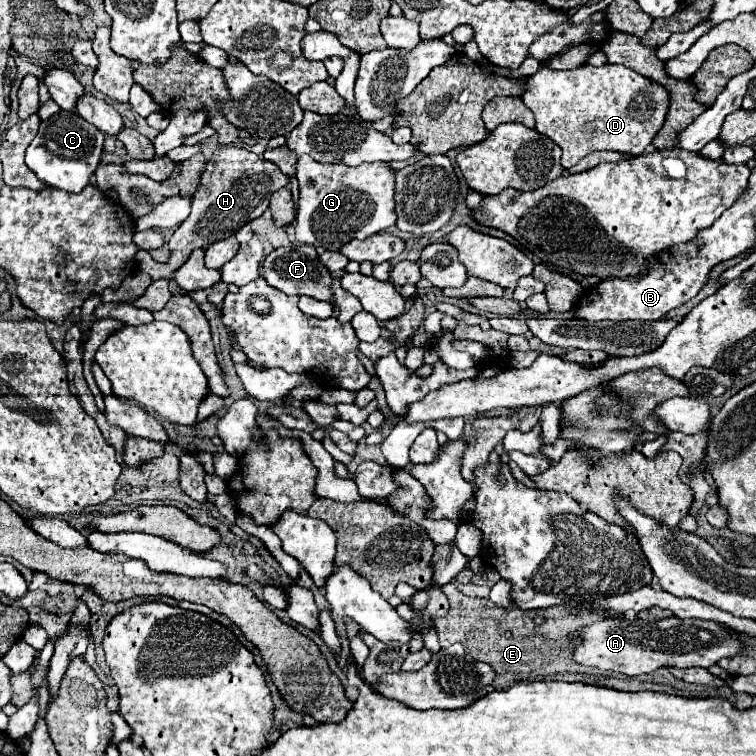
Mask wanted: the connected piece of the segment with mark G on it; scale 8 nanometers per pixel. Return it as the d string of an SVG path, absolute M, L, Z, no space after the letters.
M310 157L298 159L296 179L300 183L296 241L312 247L338 251L352 239L364 239L396 223L396 171L388 163L366 163L348 167L344 163L318 163Z

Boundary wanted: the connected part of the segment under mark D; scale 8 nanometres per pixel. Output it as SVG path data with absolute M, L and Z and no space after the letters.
M586 63L570 71L552 71L542 65L532 77L528 77L528 91L522 95L522 101L532 109L536 117L536 131L548 135L554 143L562 147L562 165L564 169L570 169L592 151L642 155L662 127L670 99L668 91L662 85L630 71L624 65L606 63L602 67L594 67Z

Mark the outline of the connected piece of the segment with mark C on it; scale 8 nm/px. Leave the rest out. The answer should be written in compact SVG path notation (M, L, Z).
M58 111L48 121L40 123L36 139L32 139L26 149L26 165L46 185L68 193L80 193L86 185L90 185L90 179L100 165L102 153L104 133L96 125L88 123L74 111Z

